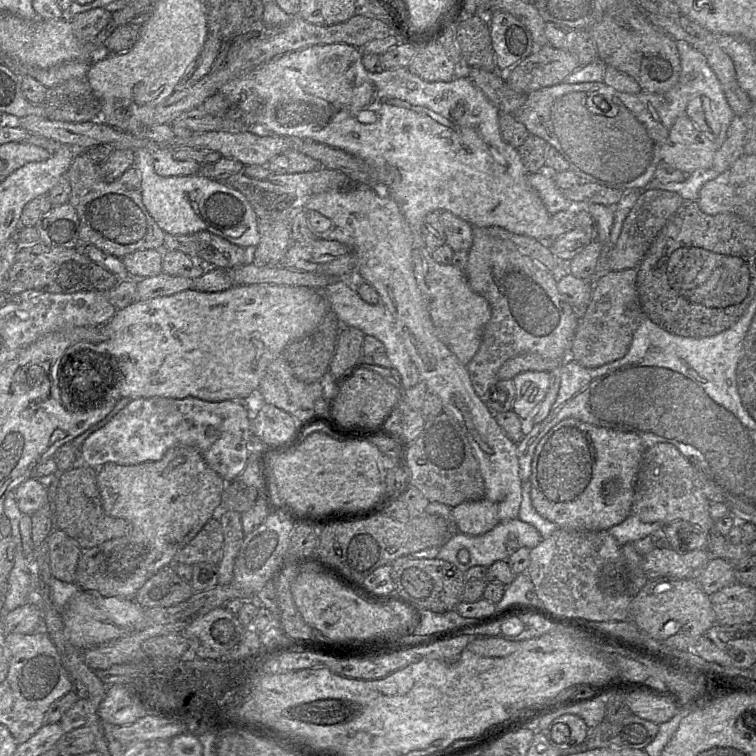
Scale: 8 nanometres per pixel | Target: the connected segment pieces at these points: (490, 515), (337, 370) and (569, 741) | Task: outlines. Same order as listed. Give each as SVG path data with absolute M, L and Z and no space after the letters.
M487 498L461 503L451 513L457 530L473 536L492 530L500 522L497 504Z
M343 326L329 367L329 371L336 379L349 379L364 363L362 356L365 336L359 328Z
M566 714L555 719L542 733L557 748L568 749L576 745L584 747L590 729L579 716Z

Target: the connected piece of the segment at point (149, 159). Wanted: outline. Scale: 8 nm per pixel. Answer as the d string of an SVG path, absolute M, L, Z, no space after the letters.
M137 149L135 165L141 172L143 203L170 235L192 235L208 231L242 247L256 247L260 242L258 217L251 204L237 189L227 183L201 174L164 177L154 170L152 152Z

